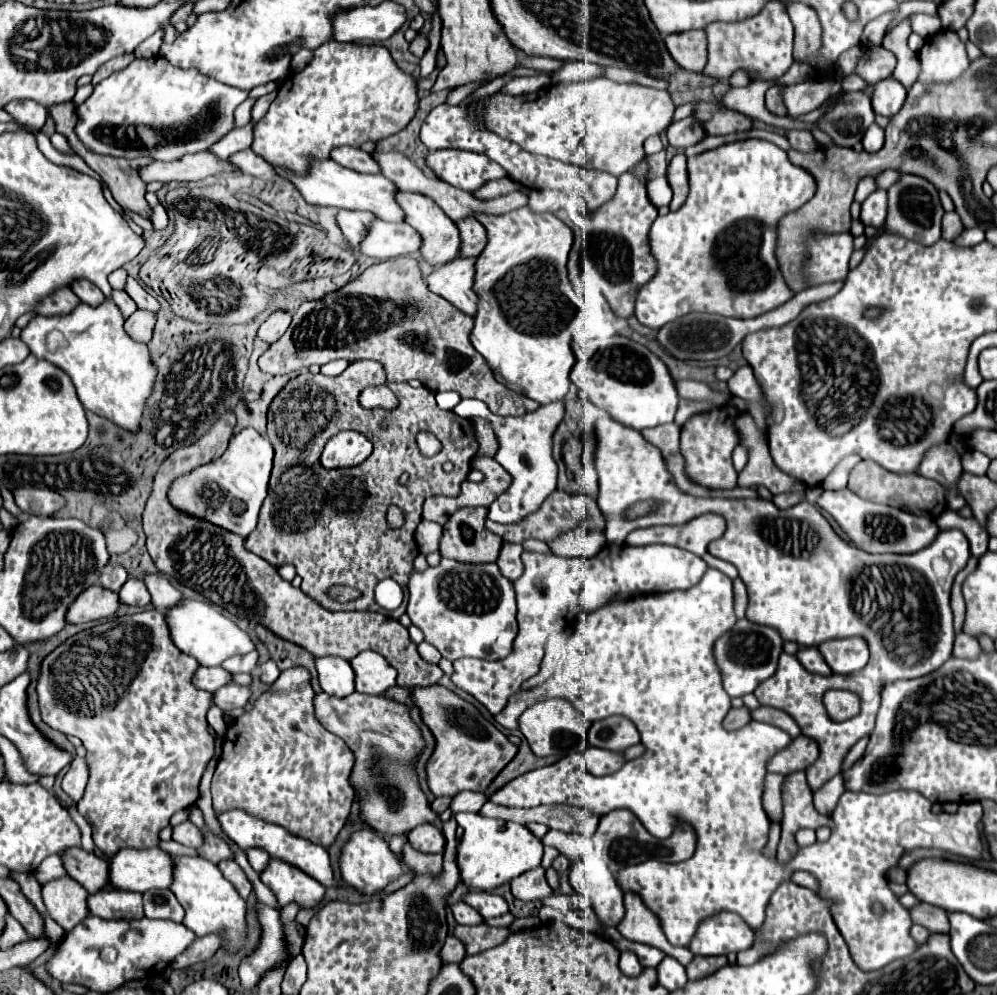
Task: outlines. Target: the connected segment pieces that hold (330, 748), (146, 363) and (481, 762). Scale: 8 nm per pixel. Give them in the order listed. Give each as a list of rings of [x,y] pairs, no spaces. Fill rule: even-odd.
[[[290,668],[284,670],[270,690],[254,702],[250,712],[244,712],[228,726],[222,756],[212,778],[212,800],[216,814],[238,808],[260,820],[274,822],[290,834],[314,844],[330,846],[334,842],[354,802],[354,790],[348,782],[354,756],[344,740],[324,730],[324,726],[316,720],[312,698],[314,690],[310,686],[310,674],[304,668]]]
[[[112,300],[98,306],[80,302],[64,316],[34,316],[22,328],[20,340],[36,358],[62,368],[70,376],[86,410],[106,416],[126,430],[138,430],[146,398],[152,392],[156,368],[150,362],[148,346],[134,342],[124,332],[122,322],[120,310]]]
[[[434,684],[428,688],[414,688],[412,698],[422,712],[422,720],[436,738],[434,754],[426,764],[428,786],[434,796],[456,796],[462,790],[484,792],[516,756],[518,746],[514,746],[494,724],[484,720],[470,702],[462,700],[454,692]]]

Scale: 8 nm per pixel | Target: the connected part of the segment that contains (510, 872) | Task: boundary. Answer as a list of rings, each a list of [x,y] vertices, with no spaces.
[[[474,812],[456,814],[458,824],[464,828],[464,834],[458,844],[456,864],[460,868],[460,880],[474,890],[494,890],[504,882],[510,882],[514,876],[520,876],[526,870],[540,866],[544,853],[543,843],[526,826],[516,822],[486,818]]]

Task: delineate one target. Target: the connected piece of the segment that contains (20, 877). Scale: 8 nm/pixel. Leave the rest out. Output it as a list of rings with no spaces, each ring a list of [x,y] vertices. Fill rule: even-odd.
[[[12,872],[10,876],[12,880],[16,880],[20,884],[20,890],[24,892],[24,896],[28,898],[30,904],[34,904],[34,908],[38,910],[40,916],[46,916],[46,908],[44,908],[44,902],[42,902],[42,896],[40,896],[40,884],[38,880],[34,878],[34,874],[24,874],[24,872]]]

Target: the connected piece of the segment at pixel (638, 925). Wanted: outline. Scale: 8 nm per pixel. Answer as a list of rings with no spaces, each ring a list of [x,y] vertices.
[[[628,892],[624,896],[624,908],[626,908],[624,920],[620,920],[620,924],[616,926],[618,932],[624,938],[634,940],[634,942],[642,942],[642,944],[648,944],[648,946],[654,946],[654,948],[660,948],[664,954],[676,958],[682,966],[688,966],[692,962],[694,954],[688,948],[672,946],[666,940],[658,918],[652,912],[648,912],[644,902],[636,894]]]

